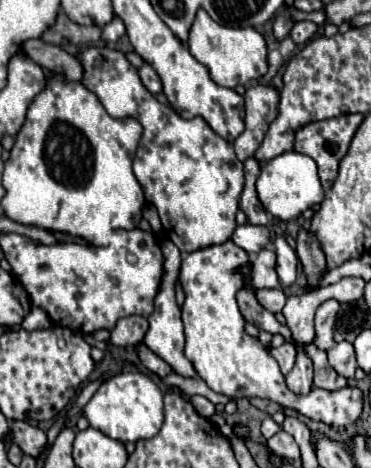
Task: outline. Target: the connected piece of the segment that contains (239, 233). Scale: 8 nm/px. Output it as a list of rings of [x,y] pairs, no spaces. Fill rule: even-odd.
[[[244,224],[244,226],[238,226],[234,230],[232,240],[240,248],[244,248],[248,254],[258,254],[262,248],[270,246],[270,230],[266,226]]]

